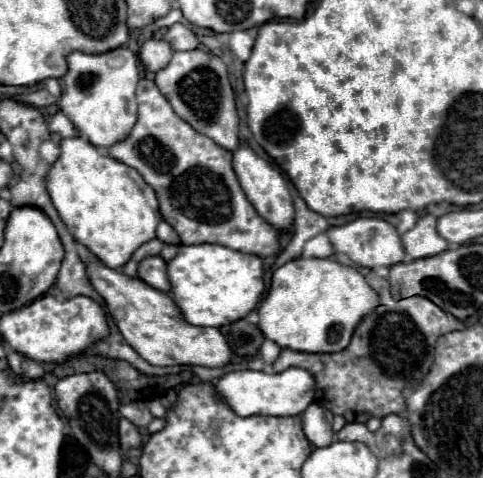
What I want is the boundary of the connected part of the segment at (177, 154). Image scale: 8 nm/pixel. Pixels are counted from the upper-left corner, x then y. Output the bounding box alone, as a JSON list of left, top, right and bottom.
[109,79,279,257]

